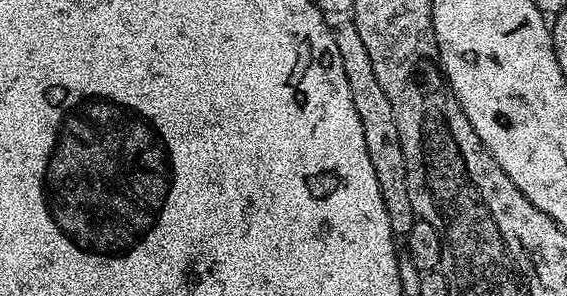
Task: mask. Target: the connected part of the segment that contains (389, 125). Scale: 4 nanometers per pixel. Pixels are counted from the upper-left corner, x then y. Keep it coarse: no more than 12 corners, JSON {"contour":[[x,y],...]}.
{"contour":[[354,21],[341,68],[396,236],[417,221],[393,107]]}

